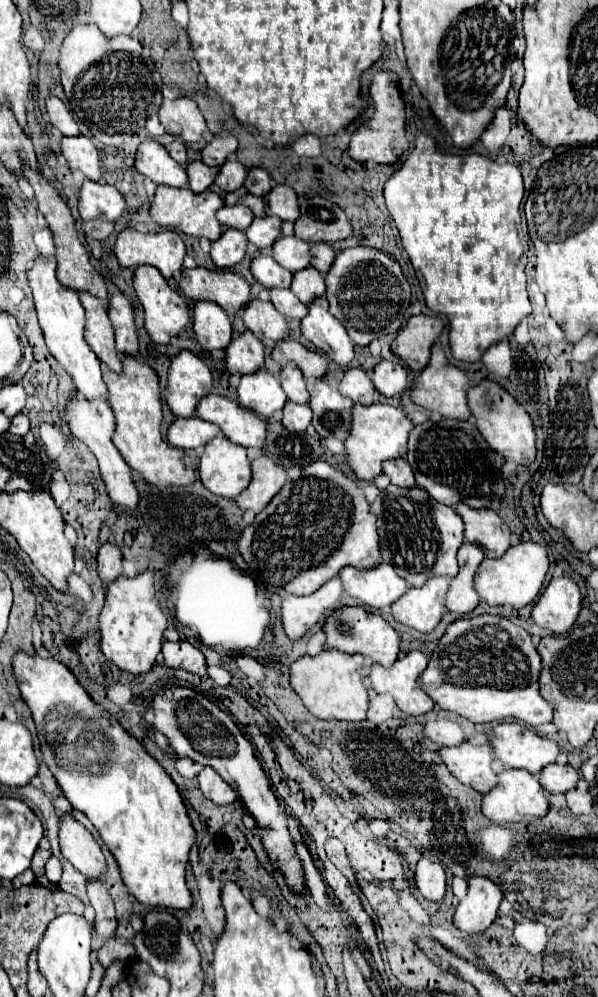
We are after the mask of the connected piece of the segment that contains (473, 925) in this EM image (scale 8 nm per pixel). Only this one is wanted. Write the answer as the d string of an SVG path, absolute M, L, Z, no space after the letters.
M470 877L468 893L454 913L456 927L468 935L486 931L494 923L502 899L504 895L494 881L488 877Z

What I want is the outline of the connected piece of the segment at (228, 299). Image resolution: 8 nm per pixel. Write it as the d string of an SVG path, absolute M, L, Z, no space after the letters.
M204 267L182 269L180 289L186 297L214 301L234 317L250 301L250 283L234 271L210 271Z

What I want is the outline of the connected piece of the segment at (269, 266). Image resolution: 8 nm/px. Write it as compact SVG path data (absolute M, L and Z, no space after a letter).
M260 255L252 261L250 271L254 275L254 279L264 285L266 289L272 287L290 287L292 283L292 273L288 269L284 269L282 265L278 265L272 257L268 255Z

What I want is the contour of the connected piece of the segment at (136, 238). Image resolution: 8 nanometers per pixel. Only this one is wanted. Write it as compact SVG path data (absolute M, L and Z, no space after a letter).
M124 229L116 239L114 253L122 267L152 265L170 279L174 271L182 269L186 247L174 231L140 233L136 229Z

